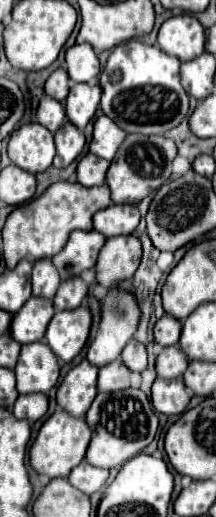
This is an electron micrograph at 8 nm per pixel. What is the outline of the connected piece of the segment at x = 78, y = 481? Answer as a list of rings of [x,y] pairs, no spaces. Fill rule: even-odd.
[[[81,461],[81,463],[71,471],[69,483],[71,483],[75,489],[83,491],[85,495],[93,495],[95,491],[99,491],[99,489],[105,485],[107,477],[109,477],[109,471],[107,471],[107,469],[93,467],[93,465],[89,465],[87,461]]]

